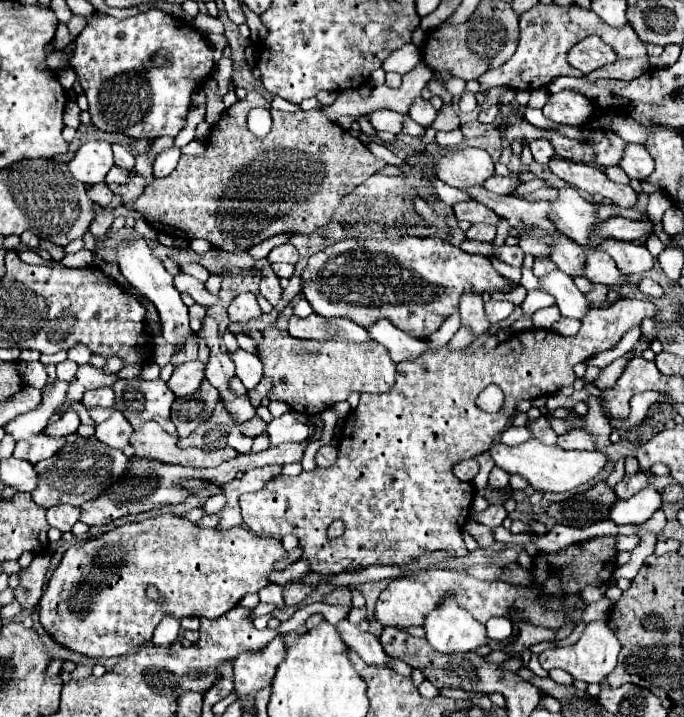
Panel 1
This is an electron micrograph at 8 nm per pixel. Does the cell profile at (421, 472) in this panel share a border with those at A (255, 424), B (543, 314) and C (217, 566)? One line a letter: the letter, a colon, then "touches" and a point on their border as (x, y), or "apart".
A: apart
B: touches (541, 328)
C: touches (259, 535)

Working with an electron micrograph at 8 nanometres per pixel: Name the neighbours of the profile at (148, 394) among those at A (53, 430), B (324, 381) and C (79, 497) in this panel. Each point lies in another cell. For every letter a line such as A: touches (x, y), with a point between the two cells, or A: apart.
A: apart
B: apart
C: apart

